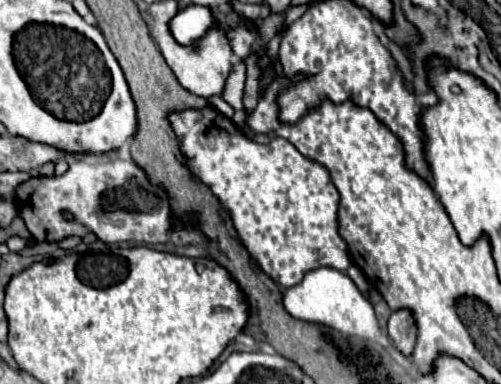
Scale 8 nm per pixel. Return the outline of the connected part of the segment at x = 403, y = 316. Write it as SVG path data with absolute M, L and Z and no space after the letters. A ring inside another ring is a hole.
M398 309L392 313L388 321L388 333L404 355L410 355L414 351L416 321L408 309Z

